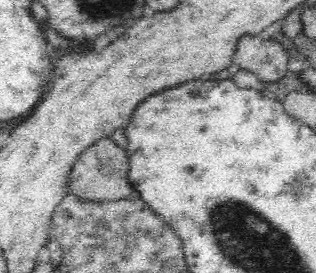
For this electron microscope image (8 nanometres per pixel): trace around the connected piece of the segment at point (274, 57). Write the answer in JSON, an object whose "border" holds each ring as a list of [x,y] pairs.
{"border":[[[249,33],[240,37],[232,63],[252,71],[263,81],[276,82],[286,74],[289,56],[281,42],[272,38],[262,40]]]}

